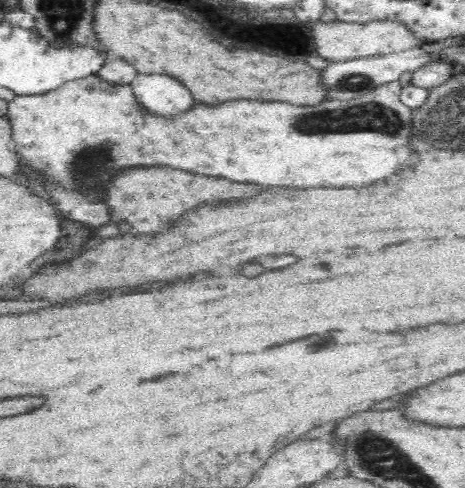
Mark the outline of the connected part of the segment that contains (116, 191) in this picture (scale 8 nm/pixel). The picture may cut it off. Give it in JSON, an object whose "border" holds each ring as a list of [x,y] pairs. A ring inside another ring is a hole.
{"border":[[[129,168],[121,176],[117,176],[105,188],[105,192],[106,203],[113,214],[113,222],[127,220],[137,232],[161,232],[163,228],[169,228],[169,224],[173,224],[179,218],[179,214],[203,202],[253,196],[261,192],[261,188],[255,184],[235,184],[231,180],[195,176],[191,172],[173,168]]]}

